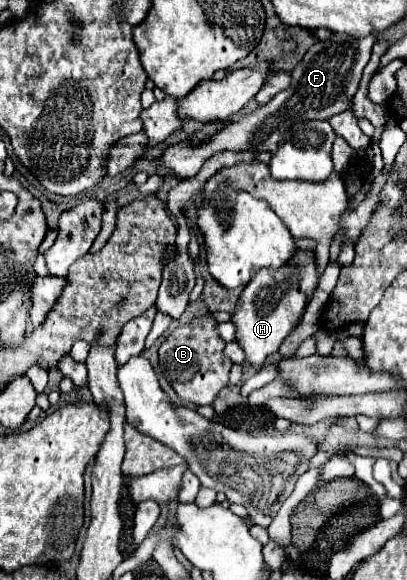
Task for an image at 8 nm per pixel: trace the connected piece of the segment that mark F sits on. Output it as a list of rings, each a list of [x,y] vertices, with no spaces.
[[[331,35],[323,41],[317,41],[309,47],[303,61],[293,69],[291,73],[291,87],[275,95],[267,105],[253,111],[251,115],[229,123],[223,131],[219,131],[209,141],[203,141],[197,147],[189,147],[187,143],[169,145],[159,157],[157,163],[165,169],[171,169],[177,177],[189,179],[193,177],[205,159],[219,151],[271,151],[275,153],[279,149],[279,143],[283,143],[283,135],[287,127],[299,121],[309,119],[329,119],[337,113],[343,113],[347,109],[347,101],[355,95],[363,67],[369,63],[371,47],[373,47],[375,35],[367,35],[361,39],[347,37],[347,35]]]

